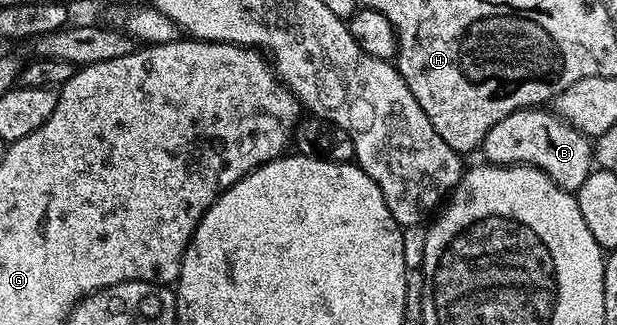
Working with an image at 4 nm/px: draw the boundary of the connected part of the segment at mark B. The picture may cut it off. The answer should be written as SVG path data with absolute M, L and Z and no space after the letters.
M543 106L524 107L521 111L510 113L502 117L502 121L495 123L486 133L482 144L482 152L489 164L492 165L527 165L537 167L544 171L564 191L577 192L580 190L582 181L594 170L594 143L588 136L584 135L578 129L574 129L567 123L562 116L557 115L551 109L545 109Z

